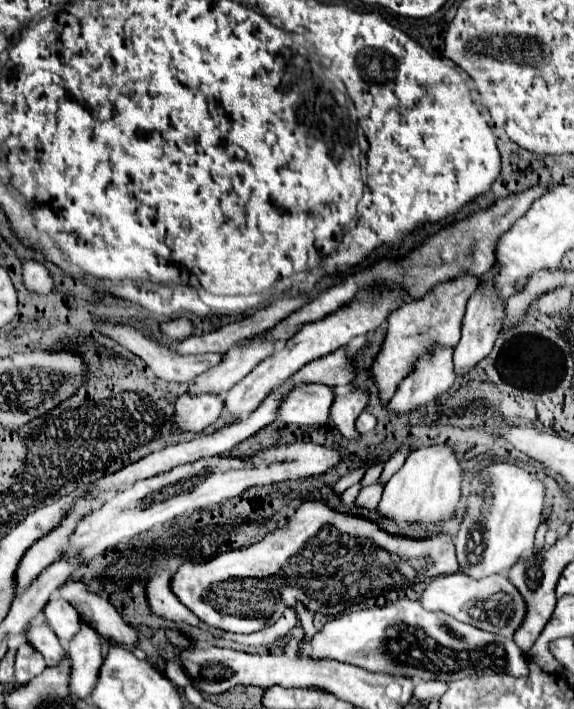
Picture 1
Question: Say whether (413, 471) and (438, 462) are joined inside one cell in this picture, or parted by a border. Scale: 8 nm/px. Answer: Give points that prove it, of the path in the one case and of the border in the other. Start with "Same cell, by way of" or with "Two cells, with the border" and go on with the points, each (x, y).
Same cell, by way of (426, 470)

